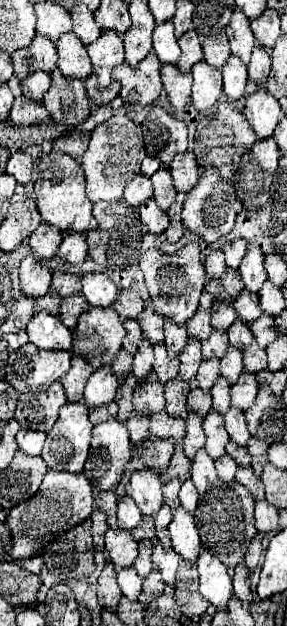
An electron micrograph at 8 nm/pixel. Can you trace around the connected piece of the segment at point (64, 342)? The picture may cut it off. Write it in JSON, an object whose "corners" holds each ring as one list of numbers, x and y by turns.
{"corners":[[48,312,34,314,28,324,28,338,40,350,72,350,72,332]]}

